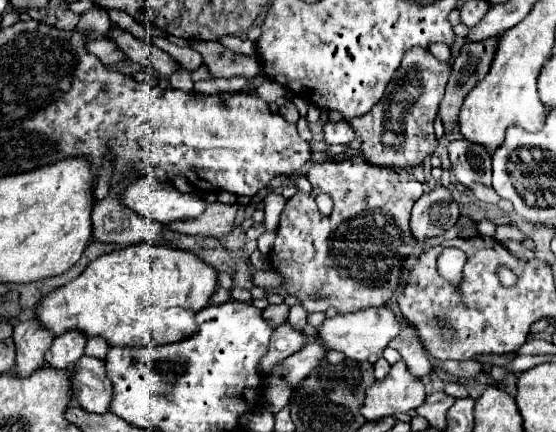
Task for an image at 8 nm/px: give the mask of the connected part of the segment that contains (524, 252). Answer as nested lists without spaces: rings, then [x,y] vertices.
[[[508,242],[506,248],[508,248],[516,258],[526,258],[526,260],[528,260],[528,258],[535,258],[535,252],[524,248],[522,242]]]

